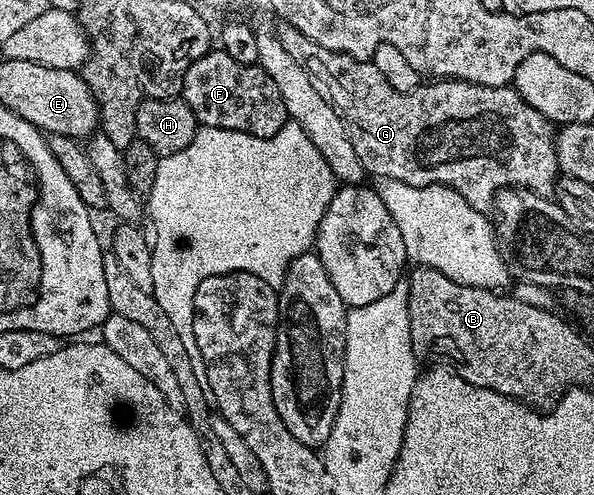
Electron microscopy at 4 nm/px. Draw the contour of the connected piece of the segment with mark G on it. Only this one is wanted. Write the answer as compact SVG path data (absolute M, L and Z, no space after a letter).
M287 23L276 25L283 50L303 66L308 75L323 89L329 105L339 114L349 132L364 171L373 178L403 182L419 188L442 184L458 191L477 212L488 213L493 199L504 188L528 188L531 192L549 194L559 179L557 167L557 138L550 120L534 106L529 106L512 86L483 86L466 80L425 82L413 93L395 90L389 76L379 74L376 63L356 60L342 52L311 42L307 34L295 30Z

